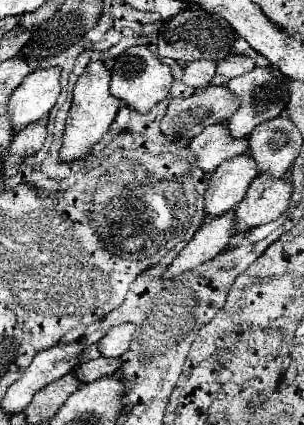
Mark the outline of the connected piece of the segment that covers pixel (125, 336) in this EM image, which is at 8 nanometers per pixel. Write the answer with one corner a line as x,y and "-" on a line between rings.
122,323
118,327
112,327
100,341
98,349
104,357
120,357
128,351
130,341
132,341
134,325
132,323

